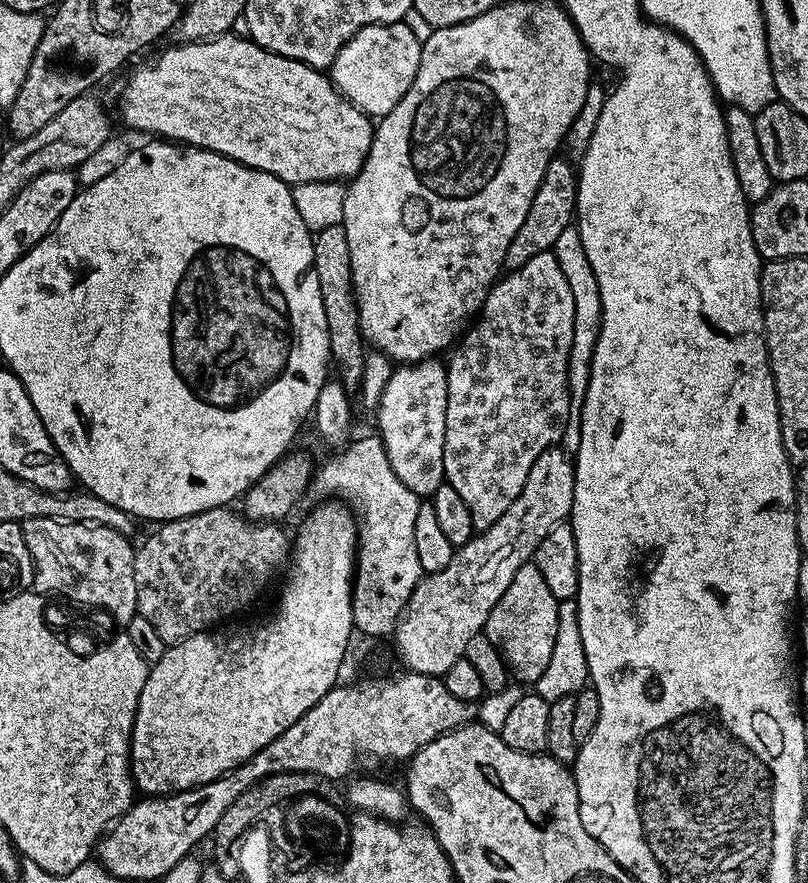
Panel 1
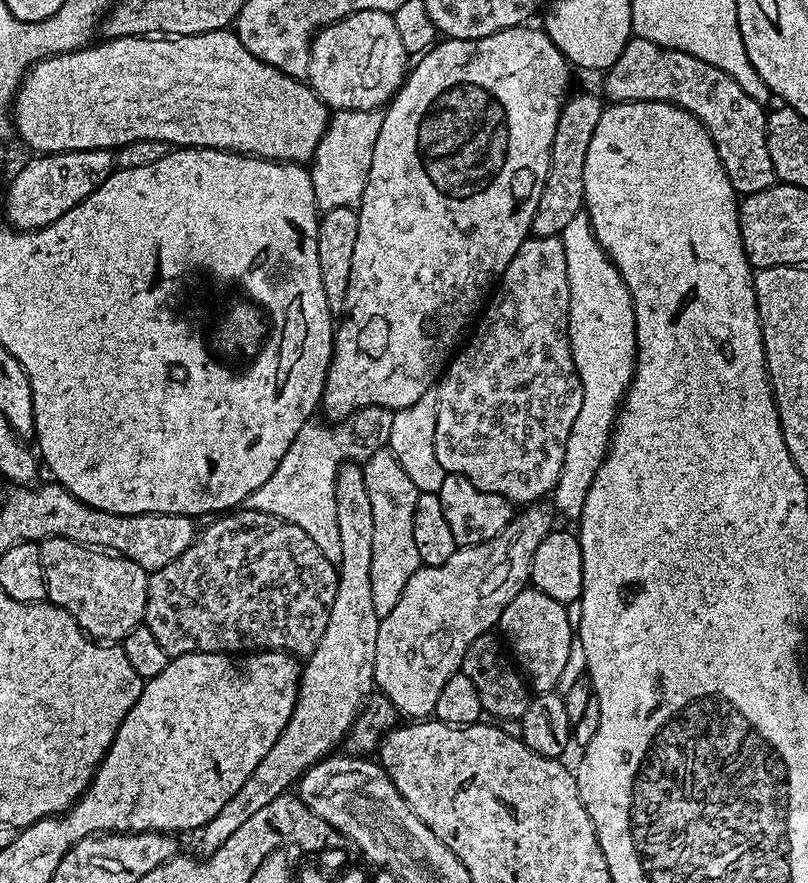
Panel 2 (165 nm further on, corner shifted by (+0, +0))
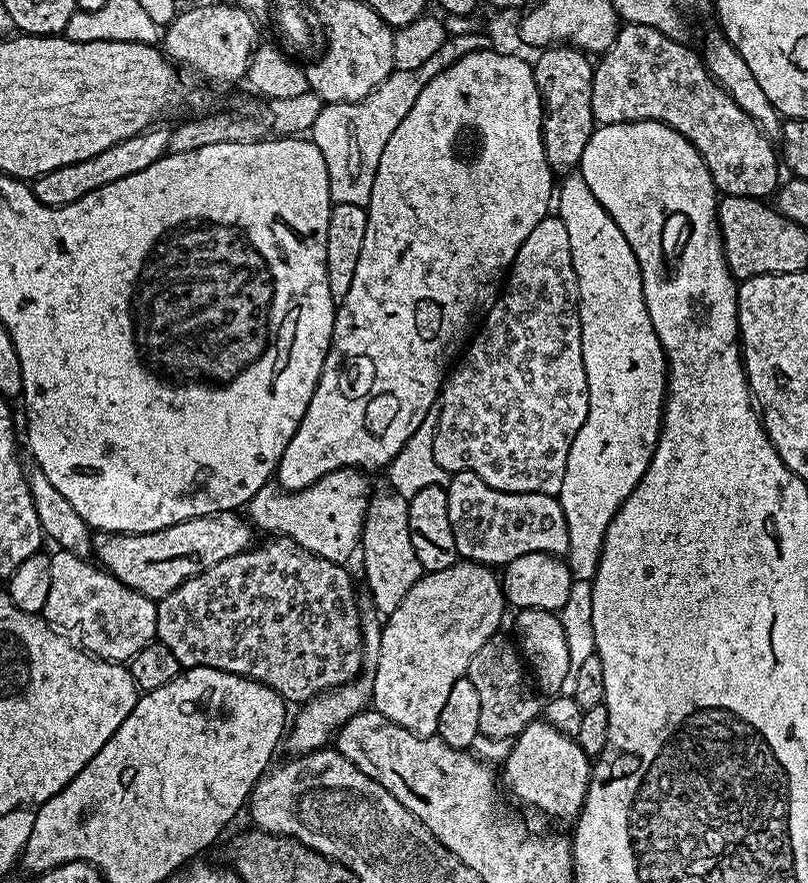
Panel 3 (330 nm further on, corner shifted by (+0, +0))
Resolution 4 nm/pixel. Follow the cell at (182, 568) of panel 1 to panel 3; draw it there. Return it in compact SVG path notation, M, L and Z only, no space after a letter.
M277 535L275 538L268 538L265 544L258 544L250 546L244 552L234 554L230 558L222 558L222 562L210 566L210 570L199 572L194 578L182 582L182 586L178 586L173 592L166 594L156 606L156 613L158 614L156 640L164 644L166 650L170 650L170 654L174 654L174 658L178 658L181 669L217 668L223 672L233 672L239 676L257 680L259 684L270 686L270 690L274 690L286 702L293 702L292 700L303 702L354 680L364 665L361 611L359 603L356 604L354 586L347 572L348 568L345 565L327 561L326 558L322 558L316 553L307 552L289 536Z

